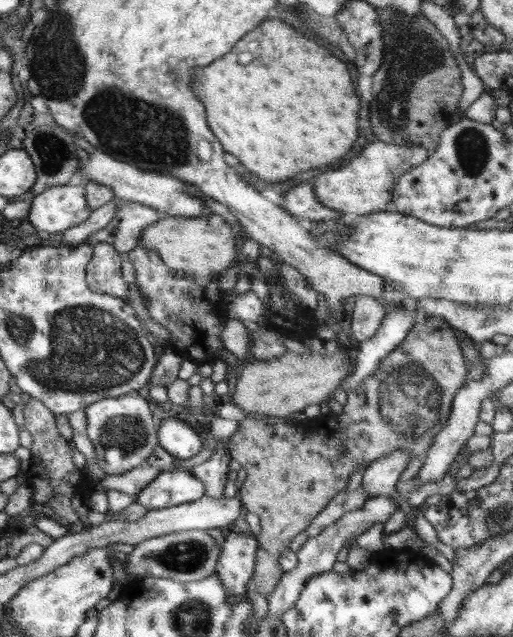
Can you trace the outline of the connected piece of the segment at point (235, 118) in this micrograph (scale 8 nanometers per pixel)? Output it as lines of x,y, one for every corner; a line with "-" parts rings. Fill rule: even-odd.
279,19
267,20
251,30
223,58
205,68
195,68
191,90
205,104
207,124
223,144
223,150
237,156
243,166
271,184
293,178
303,170
327,168
341,162
357,140
359,98
353,94
347,66
-
239,54
245,54
245,62
239,60

